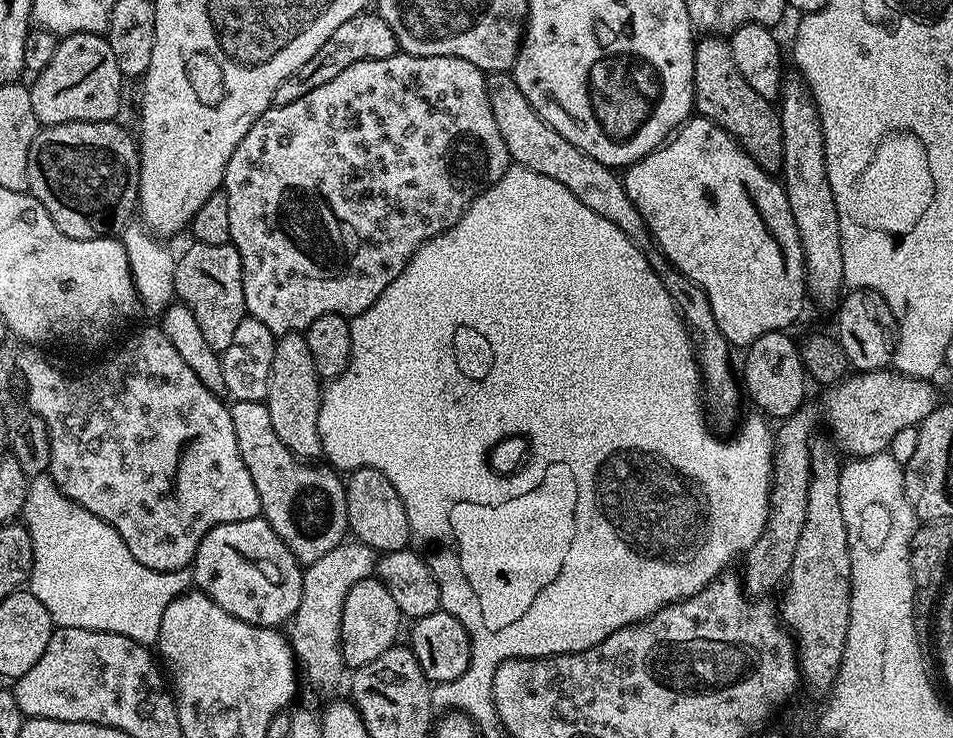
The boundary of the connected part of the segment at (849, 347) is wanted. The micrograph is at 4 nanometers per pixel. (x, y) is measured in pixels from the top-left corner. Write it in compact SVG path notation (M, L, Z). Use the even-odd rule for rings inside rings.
M854 288L839 301L836 310L834 335L839 340L842 350L846 350L849 365L861 372L887 369L892 364L892 356L896 353L898 333L896 319L886 298L882 298L882 294L869 288Z

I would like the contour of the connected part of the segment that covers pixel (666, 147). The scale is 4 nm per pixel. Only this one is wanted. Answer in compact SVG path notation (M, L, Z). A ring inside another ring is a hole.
M696 114L684 121L676 129L674 135L667 142L655 148L646 158L629 164L623 169L622 179L626 194L630 194L630 202L638 206L638 214L642 214L644 224L648 227L649 237L657 244L659 255L668 261L671 267L681 272L686 278L690 278L704 291L710 302L710 310L714 310L714 322L718 322L718 330L728 340L729 345L747 346L753 344L762 334L771 332L783 332L791 329L791 324L800 316L804 308L804 296L806 300L806 277L804 274L804 247L798 238L798 226L794 214L790 210L790 202L784 193L784 185L773 173L767 172L754 157L740 145L734 137L726 134L722 126L718 126L705 116Z

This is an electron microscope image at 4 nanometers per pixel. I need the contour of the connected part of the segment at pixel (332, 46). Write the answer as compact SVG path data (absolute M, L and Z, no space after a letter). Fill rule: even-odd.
M372 10L359 12L354 18L346 18L346 22L342 22L342 26L338 26L338 30L334 30L330 38L326 38L322 50L318 50L318 54L314 54L314 58L310 58L310 62L306 62L302 70L294 70L294 74L290 74L290 78L286 78L286 82L282 82L278 90L274 90L272 103L275 106L286 106L286 102L298 102L302 94L310 94L310 90L322 86L322 82L330 82L330 78L342 74L346 66L354 66L354 62L363 60L390 58L397 55L397 52L394 30L386 26L384 19Z

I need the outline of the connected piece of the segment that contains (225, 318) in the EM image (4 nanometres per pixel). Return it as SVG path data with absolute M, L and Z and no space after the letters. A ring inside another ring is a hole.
M189 243L184 253L175 257L174 286L179 303L185 304L194 314L206 342L218 353L223 353L238 330L238 322L246 318L242 294L242 258L231 244L210 246Z

